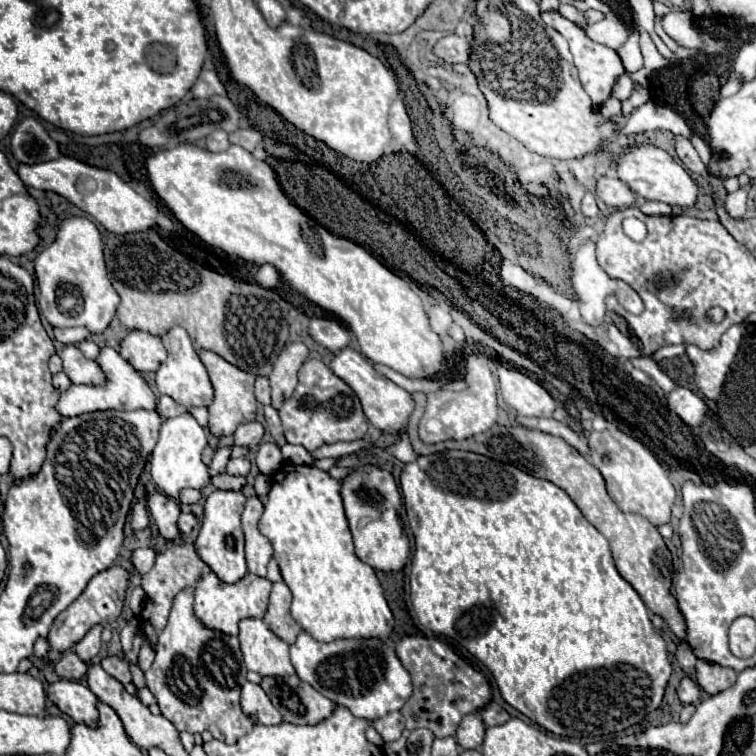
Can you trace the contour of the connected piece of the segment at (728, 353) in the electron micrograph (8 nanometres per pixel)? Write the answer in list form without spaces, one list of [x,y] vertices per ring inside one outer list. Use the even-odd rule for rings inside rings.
[[[744,323],[730,325],[726,333],[720,339],[720,345],[712,351],[702,351],[696,345],[686,345],[684,353],[694,365],[694,381],[696,387],[704,397],[718,397],[722,391],[722,385],[726,381],[726,375],[730,371],[730,363],[736,357],[736,351],[740,347],[740,339],[744,335]]]

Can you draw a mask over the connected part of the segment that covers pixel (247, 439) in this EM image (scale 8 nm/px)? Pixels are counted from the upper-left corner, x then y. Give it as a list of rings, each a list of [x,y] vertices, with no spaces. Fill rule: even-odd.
[[[258,421],[244,423],[234,433],[234,445],[240,445],[240,447],[246,447],[246,449],[252,451],[260,445],[262,435],[264,435],[264,427]]]

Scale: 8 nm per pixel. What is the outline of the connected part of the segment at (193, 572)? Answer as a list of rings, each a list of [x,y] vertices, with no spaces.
[[[184,543],[184,545],[170,545],[164,553],[156,553],[154,567],[142,577],[142,587],[148,595],[148,601],[140,613],[140,629],[148,645],[156,649],[158,633],[162,633],[162,629],[166,627],[172,601],[182,589],[186,587],[194,589],[194,615],[202,621],[202,625],[206,625],[206,629],[214,629],[226,635],[238,635],[240,619],[246,619],[246,617],[262,619],[264,617],[272,583],[268,579],[248,573],[238,583],[228,585],[220,581],[216,573],[198,557],[192,543]]]

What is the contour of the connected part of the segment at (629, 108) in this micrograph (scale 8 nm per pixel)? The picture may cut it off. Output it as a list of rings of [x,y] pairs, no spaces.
[[[635,86],[628,100],[622,102],[622,112],[628,116],[637,107],[650,100],[649,91],[646,88]]]

